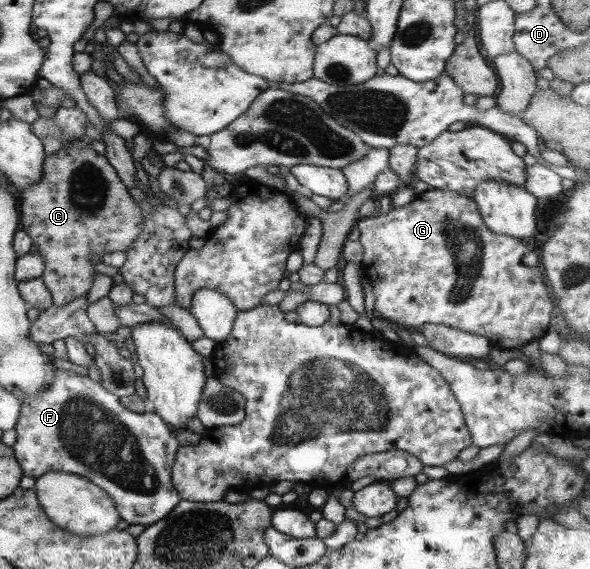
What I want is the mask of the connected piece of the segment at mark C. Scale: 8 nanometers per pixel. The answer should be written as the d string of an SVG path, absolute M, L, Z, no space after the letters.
M91 146L85 148L60 148L43 159L41 178L20 191L19 202L20 229L29 236L37 255L43 261L41 281L51 296L51 306L65 306L75 298L87 295L96 272L89 262L91 256L123 252L141 233L144 212L127 193L115 169L103 155L98 155Z

